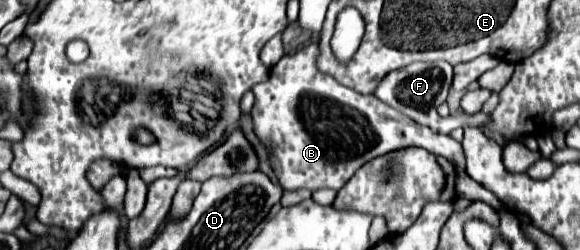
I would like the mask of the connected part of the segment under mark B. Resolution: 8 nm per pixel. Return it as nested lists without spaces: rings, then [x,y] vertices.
[[[316,43],[306,45],[294,55],[284,55],[272,67],[270,79],[266,83],[252,87],[252,93],[256,97],[256,103],[250,113],[254,123],[254,133],[266,145],[272,171],[278,177],[278,183],[286,191],[296,191],[296,189],[316,191],[322,187],[338,191],[366,161],[402,147],[424,147],[434,155],[446,157],[460,171],[464,171],[464,151],[458,141],[418,125],[398,109],[382,103],[376,95],[358,95],[352,89],[340,85],[332,75],[326,75],[316,67],[316,59],[318,59],[318,45]]]

